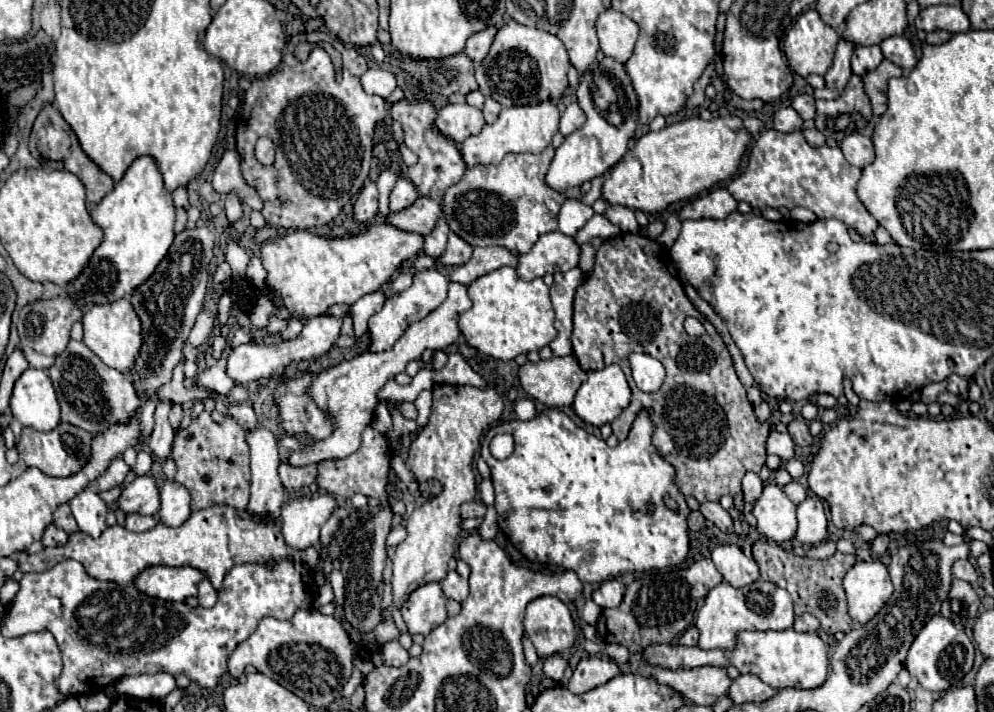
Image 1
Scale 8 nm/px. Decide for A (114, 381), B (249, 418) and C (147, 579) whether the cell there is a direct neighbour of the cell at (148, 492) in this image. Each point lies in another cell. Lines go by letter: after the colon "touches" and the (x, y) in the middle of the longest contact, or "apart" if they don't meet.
A: apart
B: apart
C: apart

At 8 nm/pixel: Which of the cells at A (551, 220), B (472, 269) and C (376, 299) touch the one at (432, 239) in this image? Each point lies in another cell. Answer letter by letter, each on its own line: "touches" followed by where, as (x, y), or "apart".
A: touches (447, 224)
B: apart
C: apart

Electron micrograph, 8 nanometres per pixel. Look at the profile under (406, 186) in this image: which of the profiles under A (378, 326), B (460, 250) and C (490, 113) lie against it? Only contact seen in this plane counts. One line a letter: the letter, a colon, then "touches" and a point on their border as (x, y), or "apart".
A: apart
B: apart
C: apart

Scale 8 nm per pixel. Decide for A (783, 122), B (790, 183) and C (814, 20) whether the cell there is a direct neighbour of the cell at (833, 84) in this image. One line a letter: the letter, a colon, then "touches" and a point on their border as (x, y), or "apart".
A: apart
B: apart
C: touches (833, 56)

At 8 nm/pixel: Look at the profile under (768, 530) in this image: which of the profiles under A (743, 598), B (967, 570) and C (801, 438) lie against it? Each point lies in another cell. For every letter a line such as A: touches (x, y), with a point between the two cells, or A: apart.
A: apart
B: apart
C: apart

